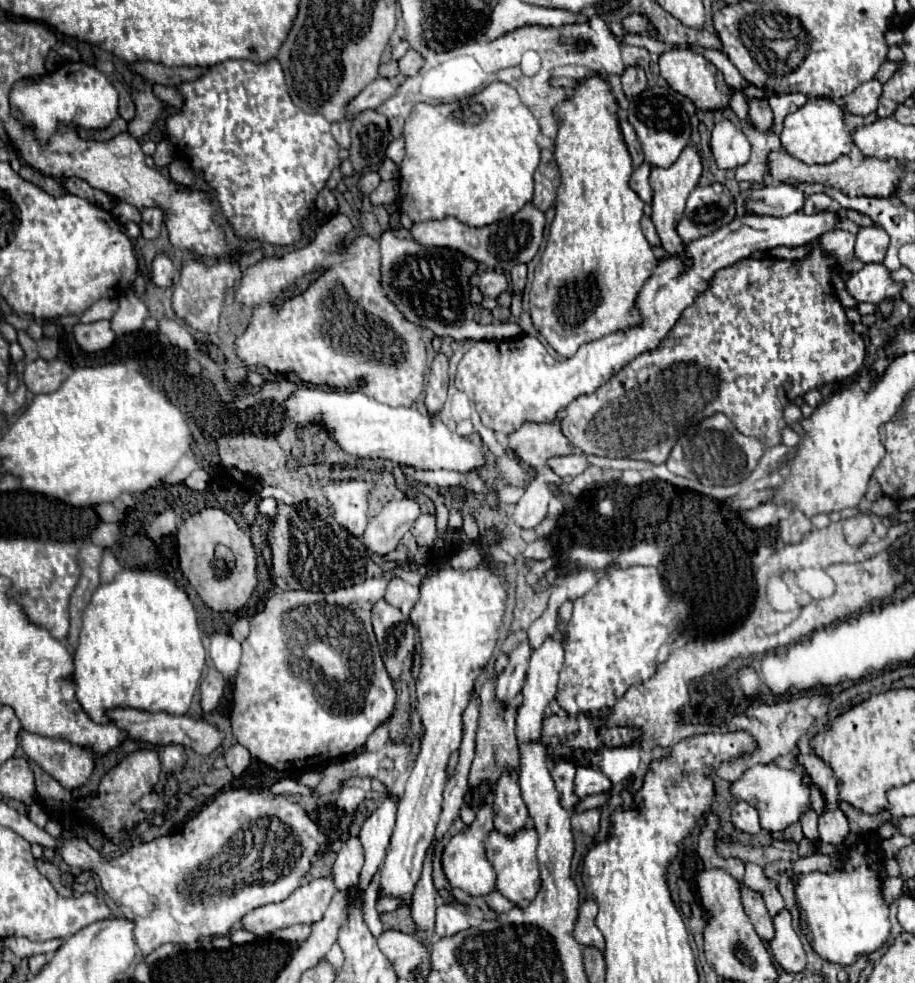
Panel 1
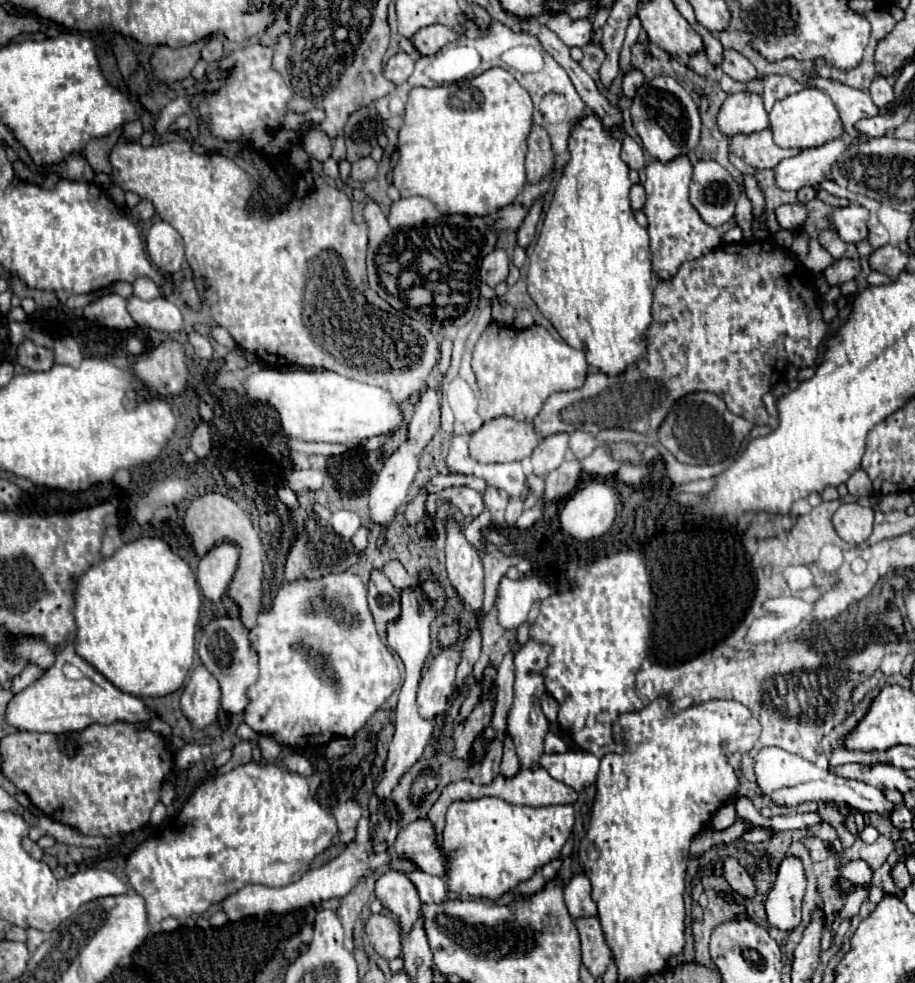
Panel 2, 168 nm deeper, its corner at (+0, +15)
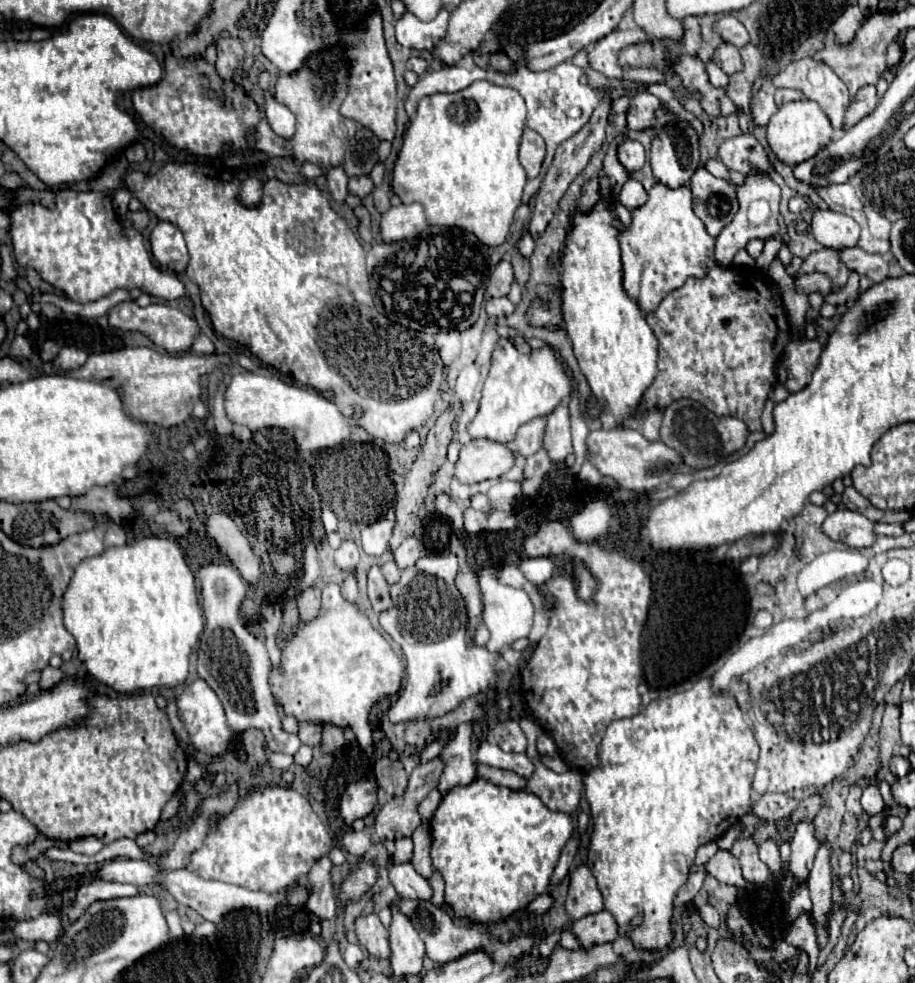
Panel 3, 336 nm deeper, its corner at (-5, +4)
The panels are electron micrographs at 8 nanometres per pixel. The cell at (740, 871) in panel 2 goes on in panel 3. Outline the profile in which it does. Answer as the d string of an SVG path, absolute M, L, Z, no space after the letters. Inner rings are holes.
M718 850L706 864L704 864L706 872L710 872L710 876L714 876L720 882L726 884L734 884L738 888L744 888L744 878L740 872L740 864L738 860L728 852L728 850Z

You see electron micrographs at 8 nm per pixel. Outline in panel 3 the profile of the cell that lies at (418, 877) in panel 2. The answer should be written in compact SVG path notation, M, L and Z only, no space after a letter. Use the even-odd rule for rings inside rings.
M390 856L388 862L386 862L386 868L388 868L388 878L390 878L392 886L396 888L396 892L398 892L400 896L430 900L432 888L430 888L430 884L428 884L428 880L424 880L424 878L412 868L410 862L396 864L396 862L392 860L392 856Z

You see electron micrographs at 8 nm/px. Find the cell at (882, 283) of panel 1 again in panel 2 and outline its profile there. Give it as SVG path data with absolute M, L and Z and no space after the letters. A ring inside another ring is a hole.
M839 259L837 263L833 263L831 267L825 269L825 279L829 281L829 285L845 283L845 281L857 279L859 271L861 271L859 259Z

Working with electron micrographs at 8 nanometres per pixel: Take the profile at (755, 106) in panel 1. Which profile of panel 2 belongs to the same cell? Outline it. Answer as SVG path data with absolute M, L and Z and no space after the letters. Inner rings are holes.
M725 51L725 59L721 63L723 73L727 73L735 81L753 81L761 79L759 71L737 51Z

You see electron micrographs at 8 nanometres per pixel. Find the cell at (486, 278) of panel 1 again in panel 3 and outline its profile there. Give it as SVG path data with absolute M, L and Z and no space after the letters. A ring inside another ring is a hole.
M502 260L496 270L492 272L490 276L490 282L488 282L488 294L494 296L494 298L500 298L500 296L506 296L510 292L510 284L514 282L514 272L512 272L512 266L508 260Z

